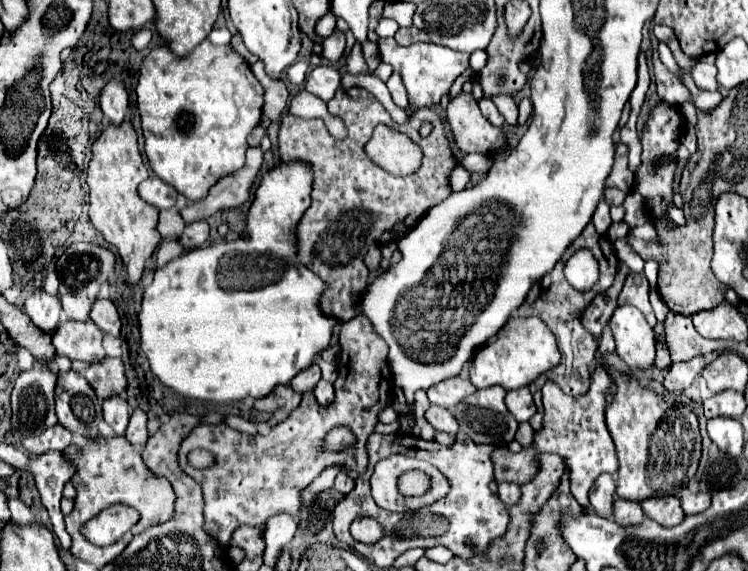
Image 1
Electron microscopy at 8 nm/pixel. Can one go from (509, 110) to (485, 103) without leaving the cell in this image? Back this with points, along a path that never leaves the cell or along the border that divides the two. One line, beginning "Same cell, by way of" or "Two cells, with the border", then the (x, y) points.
Two cells, with the border (491, 98), (492, 102), (494, 102), (494, 104), (496, 105), (496, 108), (500, 111), (500, 114), (502, 114), (503, 121)

